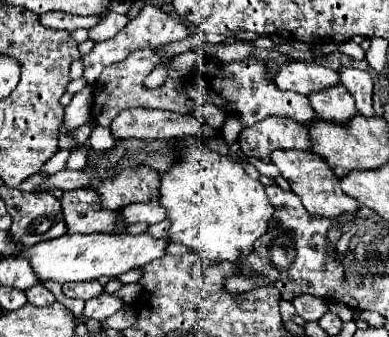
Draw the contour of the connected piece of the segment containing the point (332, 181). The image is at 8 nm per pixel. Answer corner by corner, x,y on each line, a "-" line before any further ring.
275,150
271,154
271,160
279,168
281,176
289,182
293,194
299,196
301,204
305,206
305,210
309,214
337,218
341,214
355,214
359,210
361,202
343,194
343,190
339,186
339,178
331,170
331,166
327,166
325,158
319,158
319,154
315,154
311,150
307,150
307,152
305,150

